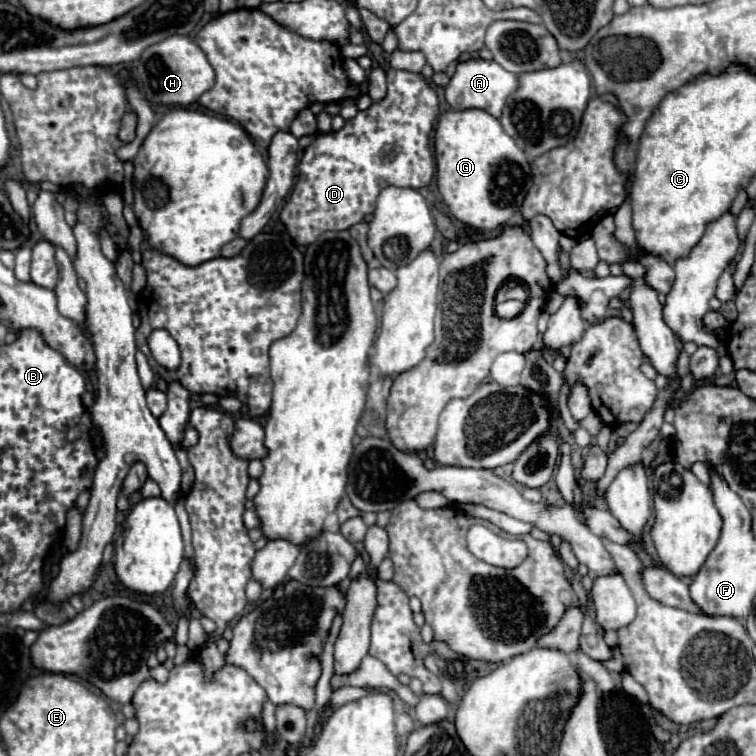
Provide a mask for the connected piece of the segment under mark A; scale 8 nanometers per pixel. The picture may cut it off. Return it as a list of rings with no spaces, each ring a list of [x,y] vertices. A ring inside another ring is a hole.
[[[470,58],[466,62],[458,62],[454,76],[450,78],[448,86],[444,88],[446,102],[450,104],[452,110],[468,110],[468,108],[478,108],[490,112],[494,118],[500,118],[502,106],[506,98],[518,88],[518,76],[512,72],[506,72],[500,64],[494,60],[482,60],[482,58]]]

